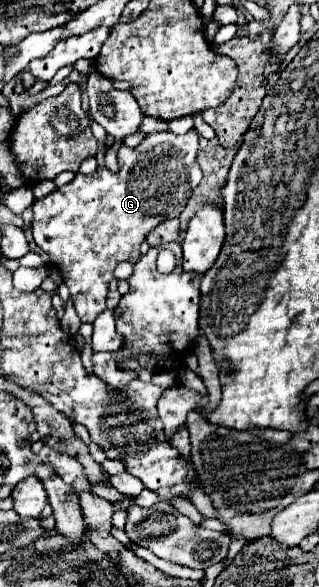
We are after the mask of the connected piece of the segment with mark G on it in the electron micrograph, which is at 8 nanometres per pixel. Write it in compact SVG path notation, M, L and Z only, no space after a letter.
M194 128L182 136L174 132L148 134L136 148L120 146L116 172L98 168L88 176L76 174L70 184L34 202L34 242L40 250L48 252L50 262L58 266L82 322L92 324L106 308L114 268L124 260L136 264L140 260L138 246L146 234L162 220L176 218L184 210L192 190L202 178L196 164L198 140L200 136Z

